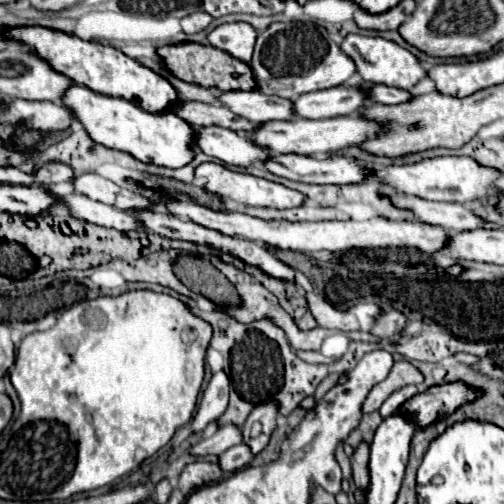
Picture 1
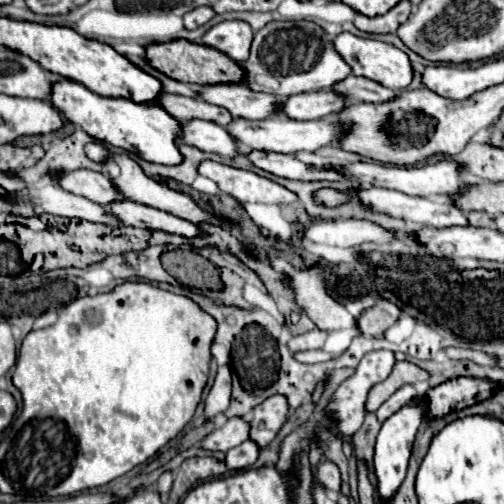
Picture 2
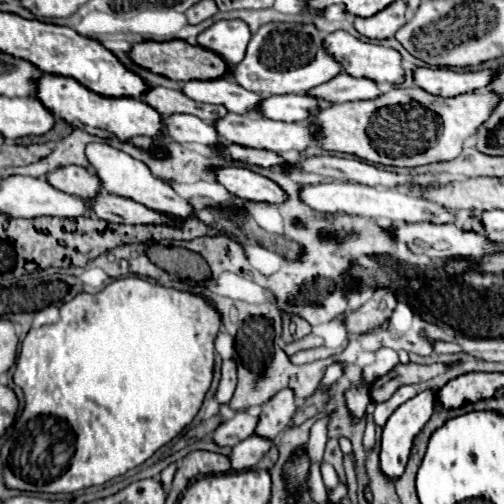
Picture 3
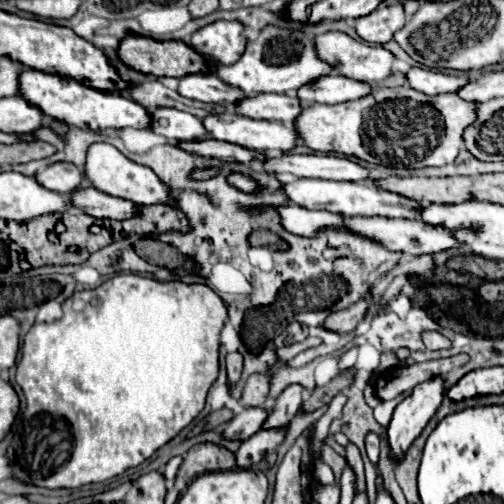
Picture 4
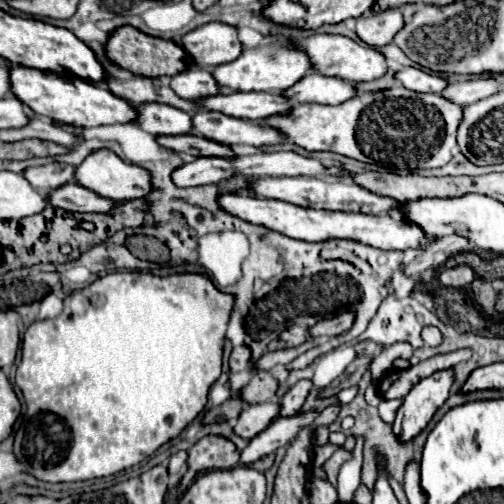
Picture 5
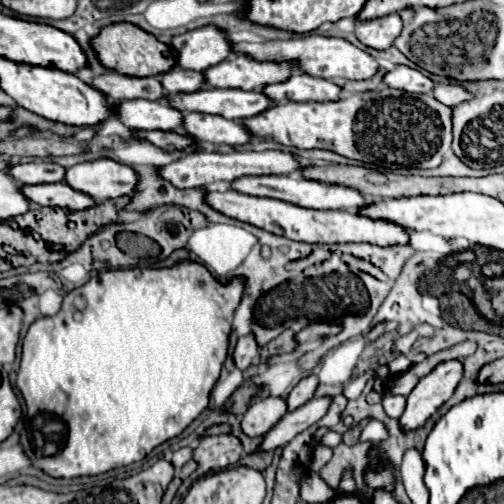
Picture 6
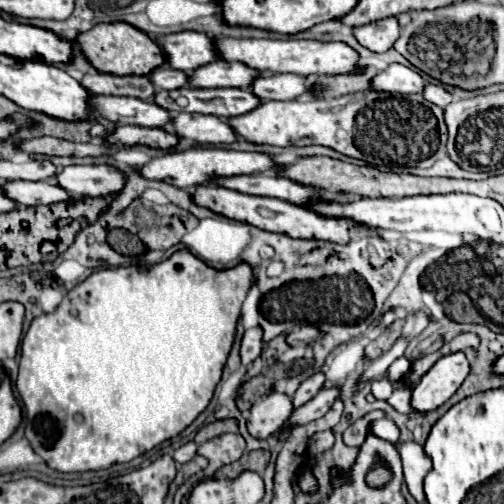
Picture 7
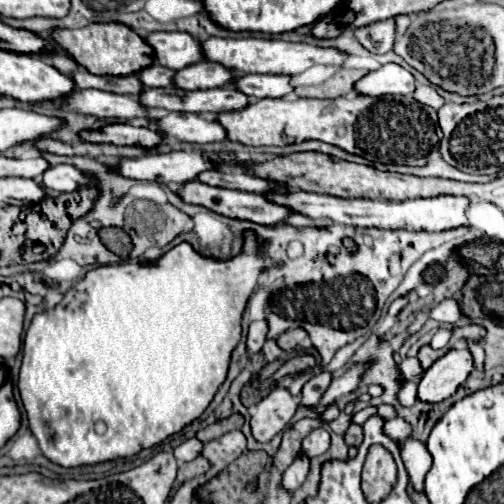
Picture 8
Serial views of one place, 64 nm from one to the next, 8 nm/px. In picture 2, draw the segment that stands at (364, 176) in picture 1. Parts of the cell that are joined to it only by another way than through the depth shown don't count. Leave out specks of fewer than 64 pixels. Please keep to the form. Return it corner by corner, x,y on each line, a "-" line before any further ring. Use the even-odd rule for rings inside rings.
250,150
248,154
244,154
244,158
250,160
256,168
262,168
282,178
294,178
294,180
340,180
342,178
340,170
322,170
316,166
308,166
296,160
292,154

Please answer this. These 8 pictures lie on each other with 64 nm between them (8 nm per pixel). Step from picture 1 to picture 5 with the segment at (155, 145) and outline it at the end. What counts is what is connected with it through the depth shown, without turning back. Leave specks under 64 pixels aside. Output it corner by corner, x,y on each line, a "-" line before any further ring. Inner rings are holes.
12,66
10,68
10,92
32,112
48,116
54,122
70,124
76,128
92,128
102,124
118,124
118,122
132,122
136,118
134,108
114,96
108,88
100,88
86,80
76,80
76,76
56,76
54,72
40,72
36,68

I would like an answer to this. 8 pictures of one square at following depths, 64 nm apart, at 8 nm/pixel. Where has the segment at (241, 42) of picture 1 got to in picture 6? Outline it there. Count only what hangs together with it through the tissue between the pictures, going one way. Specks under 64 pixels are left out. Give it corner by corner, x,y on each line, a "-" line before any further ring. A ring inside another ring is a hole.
204,26
174,36
170,48
178,54
176,64
180,68
198,70
198,72
226,60
232,52
228,36
214,26

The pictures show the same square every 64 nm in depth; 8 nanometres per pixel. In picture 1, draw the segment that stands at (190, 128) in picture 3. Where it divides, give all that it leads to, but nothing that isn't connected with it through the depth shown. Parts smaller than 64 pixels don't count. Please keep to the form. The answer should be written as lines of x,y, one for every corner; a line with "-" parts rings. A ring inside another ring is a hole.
220,126
196,128
196,146
204,154
214,156
214,158
218,158
226,164
234,164
234,166
246,166
250,162
258,164
270,156
266,148
254,146
242,134
232,132
228,128
220,128

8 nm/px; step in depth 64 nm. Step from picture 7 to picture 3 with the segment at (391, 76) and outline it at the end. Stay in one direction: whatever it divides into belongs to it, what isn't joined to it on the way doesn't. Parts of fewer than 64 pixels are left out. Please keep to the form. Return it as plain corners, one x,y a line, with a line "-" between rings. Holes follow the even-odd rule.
416,68
414,84
436,96
458,96
484,88
492,80
492,70
462,72
450,68

